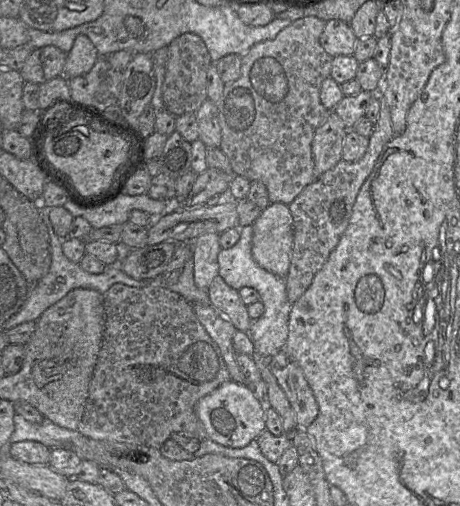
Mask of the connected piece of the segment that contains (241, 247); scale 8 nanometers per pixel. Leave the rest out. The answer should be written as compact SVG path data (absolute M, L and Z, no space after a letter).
M252 225L238 229L240 230L238 242L231 248L222 248L218 253L218 275L235 290L239 290L242 287L251 287L258 291L260 301L264 306L264 312L257 320L252 321L246 333L250 335L253 341L255 353L263 357L271 357L280 350L284 350L288 336L288 320L292 304L287 297L285 279L265 270L254 261L251 252Z

